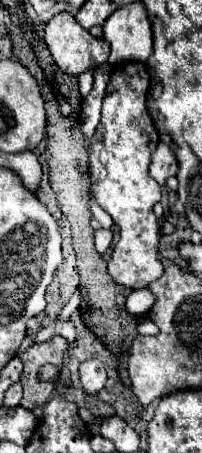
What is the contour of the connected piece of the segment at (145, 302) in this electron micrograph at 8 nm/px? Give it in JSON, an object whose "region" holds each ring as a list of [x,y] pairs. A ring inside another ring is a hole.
{"region":[[[143,288],[143,290],[133,290],[129,296],[127,296],[127,302],[125,302],[125,308],[131,316],[145,316],[151,306],[155,302],[155,296]]]}

